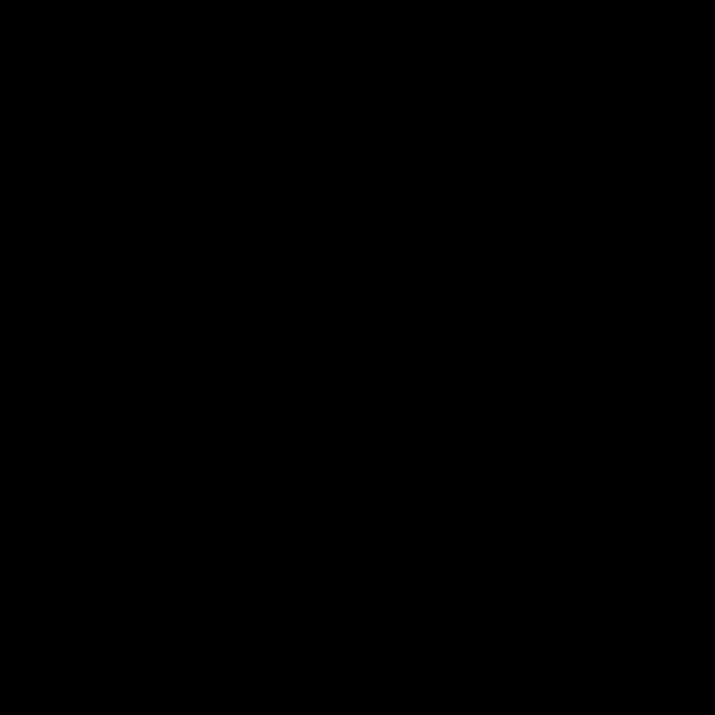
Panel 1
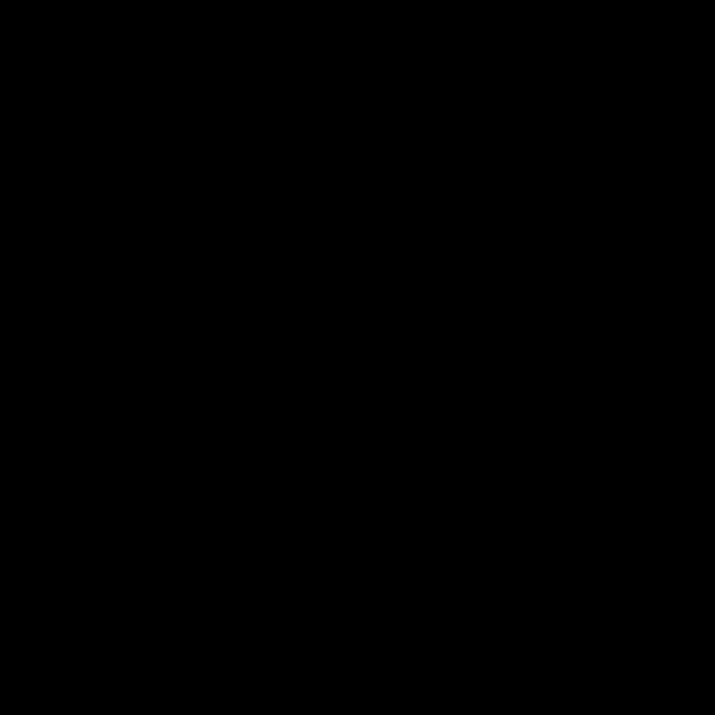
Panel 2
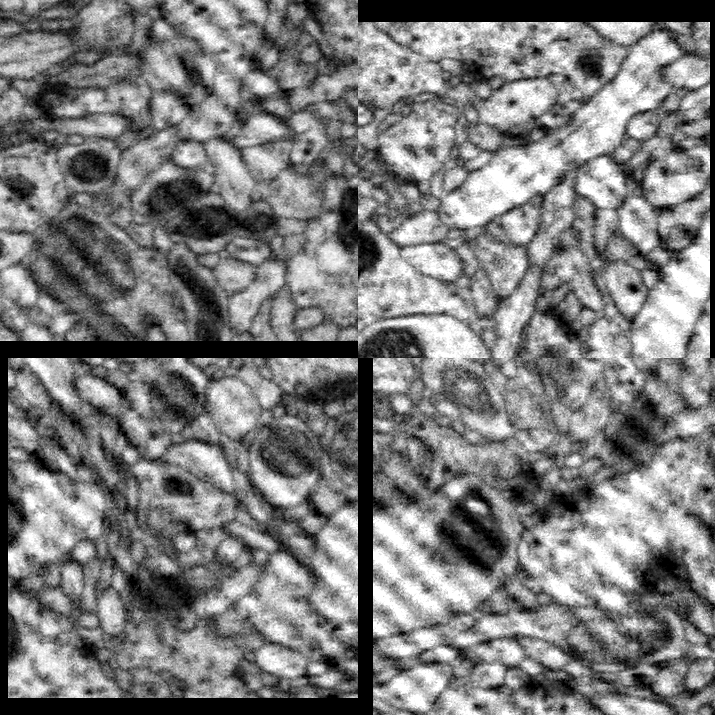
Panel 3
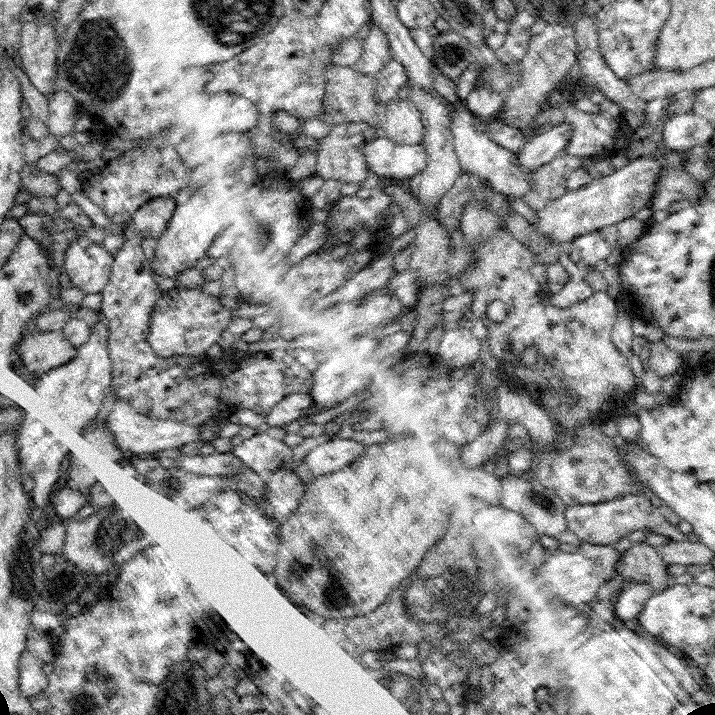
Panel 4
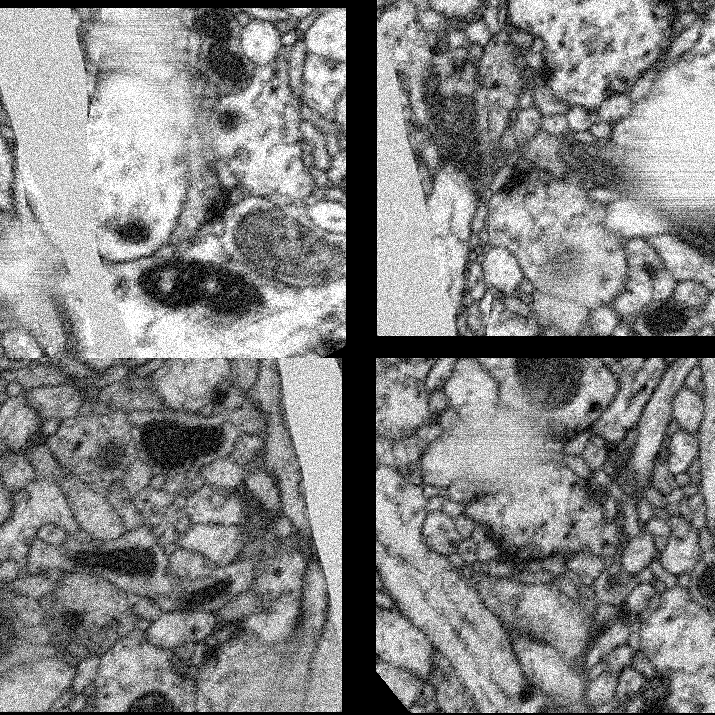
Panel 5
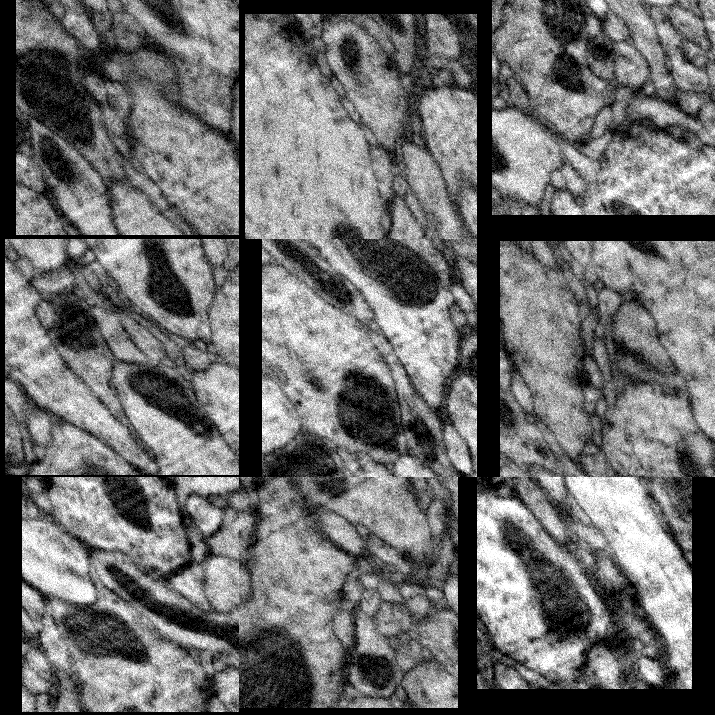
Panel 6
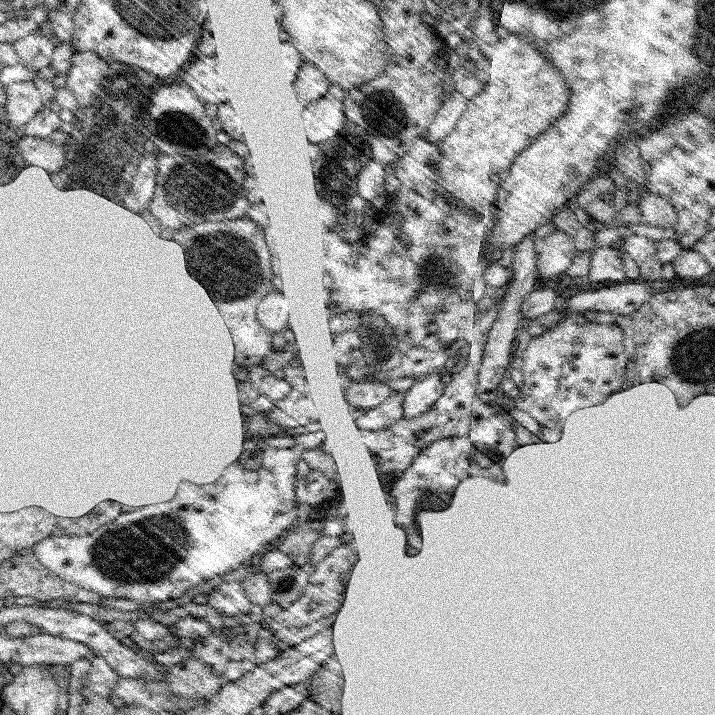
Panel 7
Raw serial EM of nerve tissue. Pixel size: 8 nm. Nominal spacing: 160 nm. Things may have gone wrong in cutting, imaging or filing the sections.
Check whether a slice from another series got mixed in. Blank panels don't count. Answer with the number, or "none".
6

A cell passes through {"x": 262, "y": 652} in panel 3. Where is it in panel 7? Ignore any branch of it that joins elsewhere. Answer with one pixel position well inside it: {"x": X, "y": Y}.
{"x": 274, "y": 313}

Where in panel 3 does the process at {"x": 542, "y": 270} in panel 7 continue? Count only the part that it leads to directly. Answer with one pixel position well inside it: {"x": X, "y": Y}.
{"x": 505, "y": 650}

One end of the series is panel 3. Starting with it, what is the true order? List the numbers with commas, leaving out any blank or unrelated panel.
3, 4, 5, 7

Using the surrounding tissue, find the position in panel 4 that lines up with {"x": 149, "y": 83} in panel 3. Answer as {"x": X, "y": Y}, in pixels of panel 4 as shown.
{"x": 543, "y": 174}

